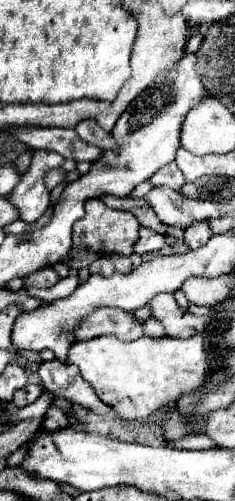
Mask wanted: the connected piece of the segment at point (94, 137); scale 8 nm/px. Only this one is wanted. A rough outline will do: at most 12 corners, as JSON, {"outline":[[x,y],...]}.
{"outline":[[81,121],[77,135],[99,149],[117,149],[97,121]]}

